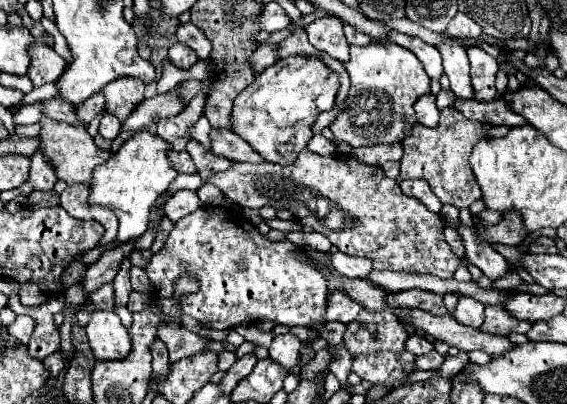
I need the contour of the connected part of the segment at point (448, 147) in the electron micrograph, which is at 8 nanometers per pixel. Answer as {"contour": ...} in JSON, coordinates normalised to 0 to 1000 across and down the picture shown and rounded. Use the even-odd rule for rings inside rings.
{"contour":[[[788,265],[771,319],[750,319],[739,304],[728,314],[721,344],[711,349],[714,384],[707,394],[707,443],[750,443],[757,448],[764,478],[778,502],[795,502],[810,517],[827,512],[848,488],[848,468],[827,408],[827,379],[841,344],[855,339],[866,309],[848,309],[845,300],[827,300],[813,280]]]}

